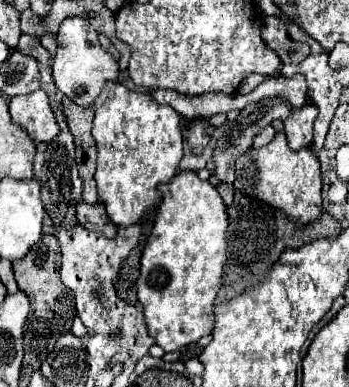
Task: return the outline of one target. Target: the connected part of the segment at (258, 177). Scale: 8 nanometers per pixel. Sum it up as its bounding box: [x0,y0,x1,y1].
[234,132,322,224]

